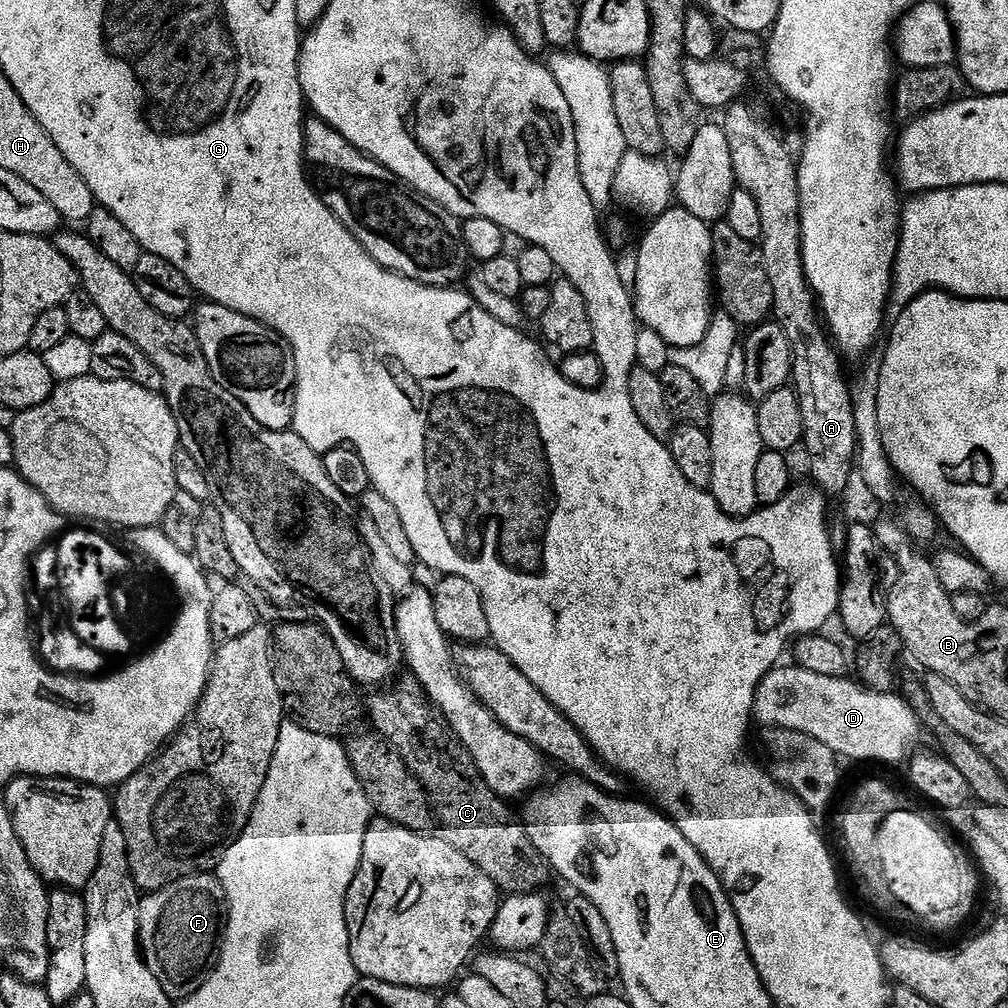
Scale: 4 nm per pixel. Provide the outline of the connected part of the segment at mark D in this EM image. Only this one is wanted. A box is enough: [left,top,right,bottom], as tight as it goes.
[752,666,920,764]

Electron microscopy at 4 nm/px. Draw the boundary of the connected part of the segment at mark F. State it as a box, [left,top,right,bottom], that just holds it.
[140,870,227,1002]

